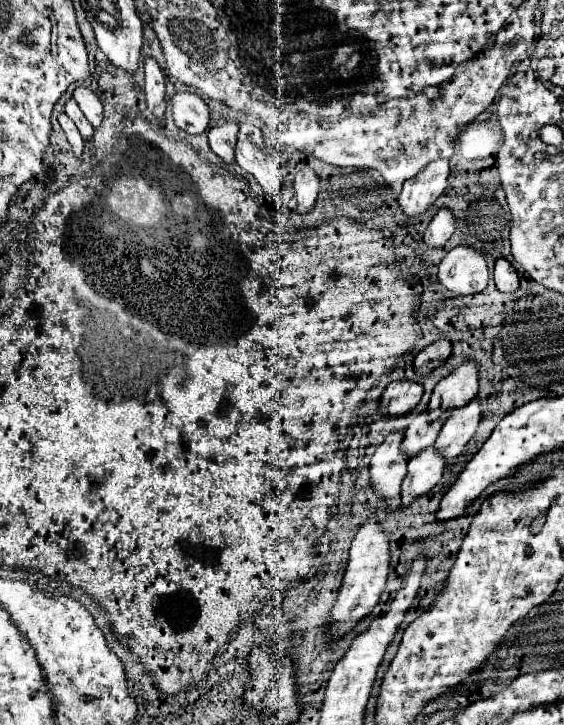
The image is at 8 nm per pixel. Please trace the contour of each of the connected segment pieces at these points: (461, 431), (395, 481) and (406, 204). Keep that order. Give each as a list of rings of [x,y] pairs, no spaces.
[[[472,400],[472,404],[466,404],[466,408],[456,408],[452,416],[444,422],[440,436],[434,444],[434,450],[446,458],[446,468],[456,462],[458,456],[462,456],[466,444],[476,434],[478,422],[482,418],[482,406],[480,400]]]
[[[390,434],[370,460],[370,486],[386,502],[386,510],[400,508],[400,484],[406,476],[406,458],[400,452],[402,434]]]
[[[436,160],[430,162],[414,180],[406,180],[402,196],[398,200],[402,212],[412,218],[424,214],[444,192],[448,174],[448,160]]]

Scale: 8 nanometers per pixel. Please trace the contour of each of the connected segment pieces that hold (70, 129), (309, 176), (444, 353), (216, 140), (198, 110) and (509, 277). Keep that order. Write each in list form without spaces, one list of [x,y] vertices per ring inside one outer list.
[[[60,114],[60,116],[58,116],[58,122],[60,122],[60,126],[62,126],[62,130],[64,130],[64,134],[66,134],[66,138],[68,138],[68,142],[70,142],[70,146],[72,146],[74,154],[76,154],[76,158],[82,160],[84,140],[82,140],[82,136],[80,136],[76,124],[74,124],[66,114]]]
[[[302,166],[300,172],[296,174],[296,182],[294,182],[294,194],[298,200],[300,214],[308,214],[314,208],[318,192],[320,192],[318,176],[312,172],[310,166]]]
[[[440,340],[434,342],[432,346],[424,348],[422,352],[418,352],[418,356],[414,358],[414,370],[418,374],[430,374],[432,370],[436,370],[444,360],[448,360],[452,354],[452,344],[448,340]]]
[[[228,120],[228,122],[222,122],[214,128],[210,128],[206,134],[208,134],[210,148],[214,150],[214,154],[220,160],[224,160],[226,164],[232,164],[234,162],[234,146],[238,140],[238,124]]]
[[[180,92],[172,100],[172,112],[174,122],[178,128],[182,128],[186,134],[204,134],[208,130],[208,106],[198,94],[192,92]]]
[[[498,258],[494,266],[494,282],[500,292],[514,292],[520,286],[518,272],[506,258]]]

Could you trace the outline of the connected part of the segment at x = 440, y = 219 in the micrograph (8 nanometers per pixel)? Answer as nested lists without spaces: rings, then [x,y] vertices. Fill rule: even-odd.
[[[440,208],[424,232],[424,242],[428,248],[444,248],[444,244],[454,234],[454,216],[448,208]]]

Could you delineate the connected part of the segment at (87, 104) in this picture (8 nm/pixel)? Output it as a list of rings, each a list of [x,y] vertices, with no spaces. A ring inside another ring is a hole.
[[[78,86],[74,90],[74,100],[78,102],[78,106],[84,112],[84,116],[88,118],[88,122],[94,128],[98,128],[100,122],[102,122],[102,102],[98,100],[98,96],[92,90],[88,90],[84,86]]]

